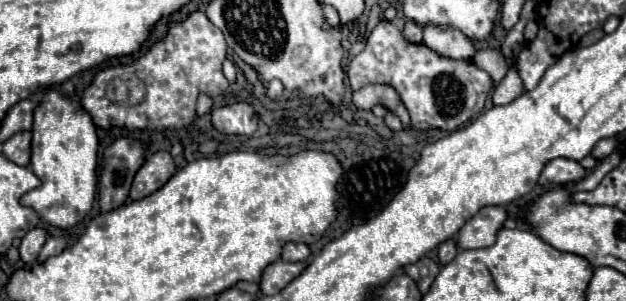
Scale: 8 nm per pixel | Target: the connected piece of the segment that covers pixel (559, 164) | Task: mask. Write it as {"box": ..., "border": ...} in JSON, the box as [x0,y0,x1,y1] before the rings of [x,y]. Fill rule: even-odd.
{"box":[538,159,586,187],"border":[[[554,159],[544,167],[538,183],[542,187],[554,187],[554,185],[564,185],[564,183],[578,183],[584,177],[586,177],[586,169],[578,161]]]}

